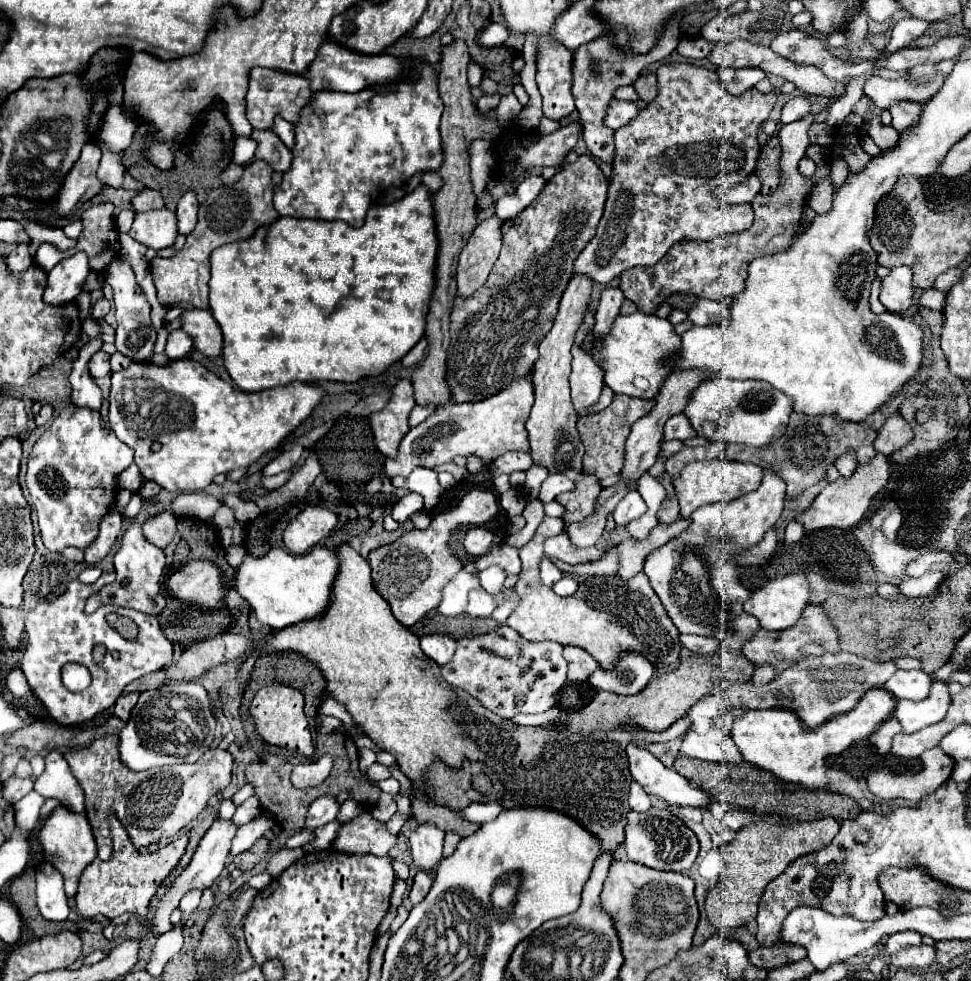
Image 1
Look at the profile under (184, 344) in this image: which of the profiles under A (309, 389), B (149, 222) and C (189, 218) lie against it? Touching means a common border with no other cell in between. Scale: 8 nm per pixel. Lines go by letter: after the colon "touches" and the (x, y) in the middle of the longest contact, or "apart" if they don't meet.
A: touches (179, 358)
B: apart
C: apart

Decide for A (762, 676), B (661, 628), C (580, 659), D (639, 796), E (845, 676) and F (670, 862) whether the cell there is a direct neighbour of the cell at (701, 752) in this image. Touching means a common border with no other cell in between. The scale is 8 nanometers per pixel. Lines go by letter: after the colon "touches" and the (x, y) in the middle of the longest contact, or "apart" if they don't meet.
A: apart
B: apart
C: apart
D: apart
E: touches (711, 722)
F: apart

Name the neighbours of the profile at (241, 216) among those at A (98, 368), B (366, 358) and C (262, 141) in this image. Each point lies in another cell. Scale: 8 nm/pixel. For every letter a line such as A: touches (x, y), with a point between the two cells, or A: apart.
A: apart
B: touches (225, 244)
C: touches (266, 162)

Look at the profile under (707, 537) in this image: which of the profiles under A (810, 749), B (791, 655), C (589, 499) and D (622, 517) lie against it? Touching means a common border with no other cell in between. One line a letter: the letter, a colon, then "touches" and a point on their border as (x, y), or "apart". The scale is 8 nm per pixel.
A: apart
B: touches (750, 639)
C: apart
D: apart

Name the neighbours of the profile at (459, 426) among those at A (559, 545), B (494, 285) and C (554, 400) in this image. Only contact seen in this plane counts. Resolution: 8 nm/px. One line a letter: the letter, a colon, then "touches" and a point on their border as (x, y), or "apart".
A: apart
B: touches (492, 395)
C: touches (529, 412)

